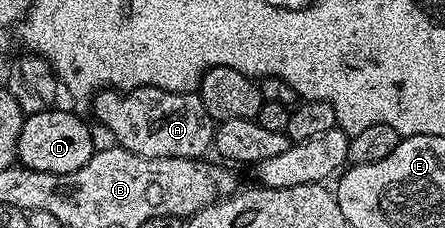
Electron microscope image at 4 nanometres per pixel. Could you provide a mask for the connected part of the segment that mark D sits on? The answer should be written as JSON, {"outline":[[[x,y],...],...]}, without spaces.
{"outline":[[[51,108],[44,112],[25,115],[18,141],[17,161],[28,170],[49,174],[74,174],[93,156],[96,149],[94,138],[82,118],[66,110]]]}

